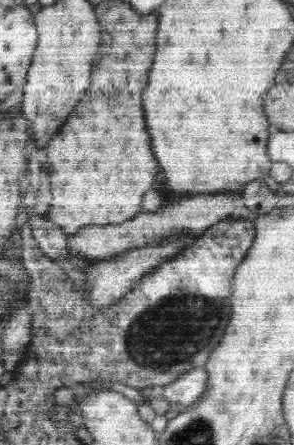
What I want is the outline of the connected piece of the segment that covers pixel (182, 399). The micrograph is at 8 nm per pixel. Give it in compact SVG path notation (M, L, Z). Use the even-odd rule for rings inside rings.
M195 368L181 374L175 382L157 390L165 400L178 403L186 408L198 401L207 388L207 372L203 368Z

